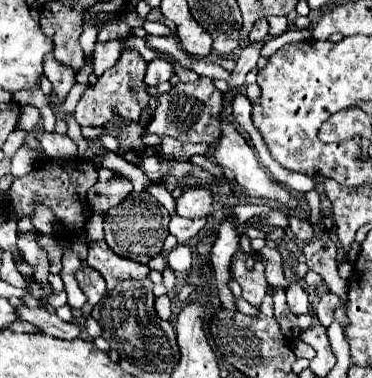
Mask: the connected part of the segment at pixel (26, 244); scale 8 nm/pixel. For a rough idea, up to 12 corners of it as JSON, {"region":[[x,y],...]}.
{"region":[[33,234],[19,238],[25,260],[35,266],[35,280],[47,282],[47,254]]}

